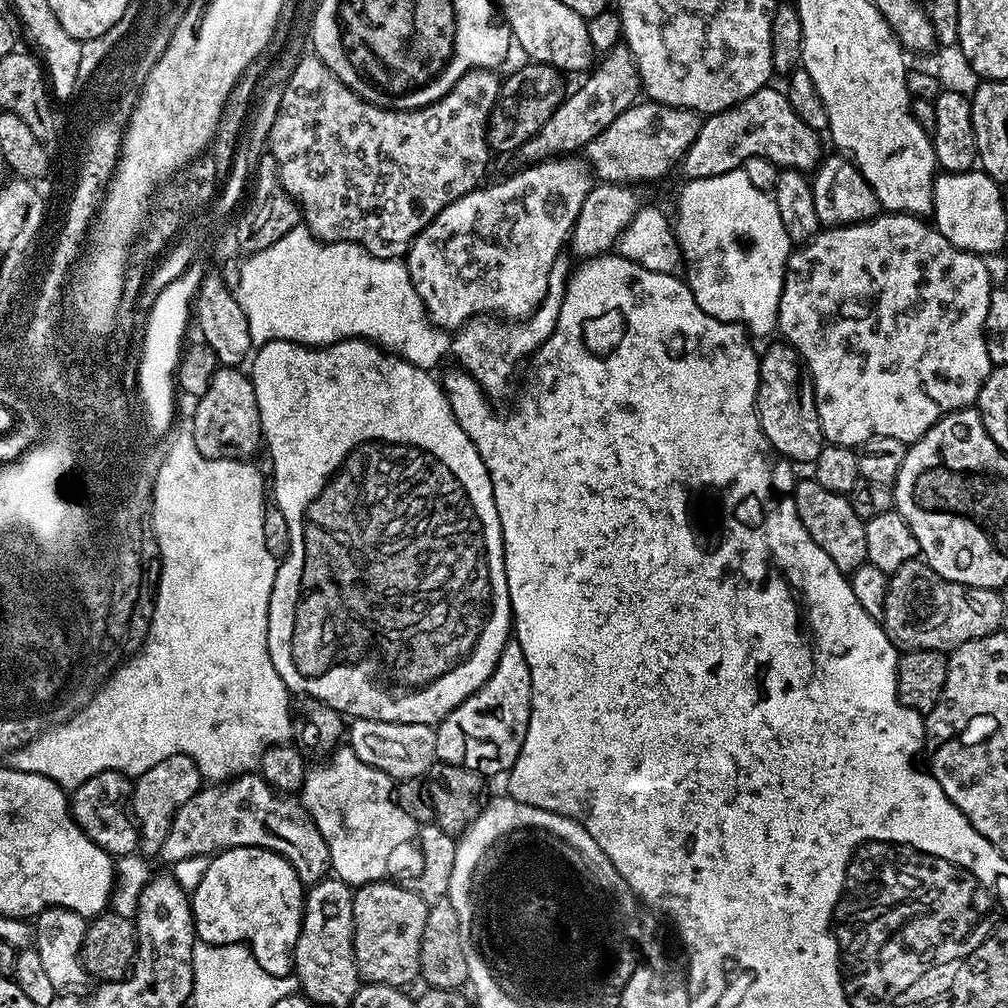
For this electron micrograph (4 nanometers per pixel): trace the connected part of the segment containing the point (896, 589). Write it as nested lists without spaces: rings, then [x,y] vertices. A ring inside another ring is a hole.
[[[917,558],[906,562],[888,577],[886,590],[886,606],[882,621],[884,632],[897,645],[901,653],[914,650],[934,650],[951,654],[962,642],[970,642],[974,638],[986,638],[990,634],[1001,631],[1006,617],[1002,614],[1002,595],[995,588],[979,588],[966,586],[958,582],[950,582],[939,576],[923,559]]]

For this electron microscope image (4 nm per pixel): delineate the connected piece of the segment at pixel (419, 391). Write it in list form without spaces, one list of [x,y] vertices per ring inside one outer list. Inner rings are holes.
[[[277,342],[277,343],[274,343],[274,344],[261,344],[261,345],[259,345],[259,347],[257,347],[257,348],[256,348],[256,349],[255,349],[255,352],[256,352],[256,376],[255,376],[255,372],[254,372],[254,383],[255,383],[255,386],[256,386],[256,401],[257,401],[257,402],[258,402],[258,414],[259,414],[259,415],[260,415],[260,422],[261,422],[261,424],[260,424],[260,430],[261,430],[261,433],[262,433],[262,440],[263,440],[263,443],[264,443],[264,444],[265,444],[265,445],[266,445],[266,452],[267,452],[267,448],[268,448],[268,456],[269,456],[269,458],[270,458],[270,459],[272,459],[272,476],[271,476],[271,472],[270,472],[270,484],[271,484],[271,487],[272,487],[272,484],[273,484],[273,486],[274,486],[274,487],[276,487],[276,495],[274,495],[274,501],[275,501],[275,504],[276,504],[276,505],[277,505],[277,507],[279,507],[279,508],[280,508],[280,510],[281,510],[281,512],[282,512],[282,514],[284,514],[284,515],[285,515],[285,518],[286,518],[286,523],[287,523],[287,525],[288,525],[288,527],[289,527],[289,552],[288,552],[288,554],[287,554],[287,556],[286,556],[286,557],[284,557],[284,558],[283,558],[283,559],[281,559],[281,560],[280,560],[280,561],[279,561],[279,564],[278,564],[278,567],[277,567],[277,568],[276,568],[276,569],[275,569],[275,572],[274,572],[274,575],[273,575],[273,577],[272,577],[272,593],[271,593],[271,594],[270,594],[270,606],[269,606],[269,607],[268,607],[268,609],[267,609],[267,610],[268,610],[268,649],[269,649],[269,650],[270,650],[270,662],[274,662],[274,670],[278,670],[278,674],[279,674],[279,675],[280,675],[280,677],[281,677],[281,678],[282,678],[282,682],[283,682],[283,683],[284,683],[284,684],[285,684],[285,685],[286,685],[286,687],[287,687],[287,688],[288,688],[288,690],[289,690],[289,693],[292,693],[292,694],[296,694],[296,692],[301,692],[301,693],[298,693],[298,694],[299,694],[299,695],[300,695],[300,696],[301,696],[301,697],[304,697],[304,698],[305,698],[305,697],[312,697],[312,698],[314,698],[314,699],[320,699],[320,700],[321,700],[321,701],[322,701],[322,702],[324,702],[324,703],[328,703],[328,704],[329,704],[329,706],[330,706],[330,707],[333,707],[333,708],[334,708],[334,710],[336,710],[336,711],[337,711],[337,712],[338,712],[338,713],[341,713],[341,714],[343,714],[343,715],[344,715],[344,716],[345,716],[345,717],[348,717],[348,718],[355,718],[355,719],[358,719],[358,720],[361,720],[361,719],[362,719],[362,718],[370,718],[370,719],[371,719],[371,720],[414,720],[414,721],[417,721],[417,722],[439,722],[439,721],[441,721],[441,720],[444,720],[444,719],[445,719],[445,718],[446,718],[446,714],[450,714],[450,710],[454,710],[454,709],[455,709],[455,708],[456,708],[456,705],[458,705],[458,704],[461,704],[461,702],[462,702],[462,701],[464,701],[464,700],[465,700],[465,699],[466,699],[466,698],[470,698],[470,694],[474,694],[474,690],[478,690],[478,689],[479,689],[479,688],[481,688],[481,686],[483,686],[483,685],[484,685],[484,684],[485,684],[485,682],[486,682],[486,681],[487,681],[487,680],[488,680],[488,679],[489,679],[489,678],[490,678],[490,674],[491,674],[491,672],[492,672],[492,671],[493,671],[493,670],[494,670],[494,666],[495,666],[495,665],[496,665],[496,663],[497,663],[497,662],[498,662],[498,658],[499,658],[499,656],[500,656],[500,655],[501,655],[501,654],[502,654],[502,650],[503,650],[503,649],[504,649],[504,647],[505,647],[505,646],[506,646],[506,642],[507,642],[507,641],[508,641],[508,639],[509,639],[509,637],[508,637],[508,636],[507,636],[507,635],[506,635],[506,634],[508,634],[508,633],[511,633],[511,632],[512,632],[512,631],[513,631],[513,628],[514,628],[514,625],[513,625],[513,622],[512,622],[512,603],[511,603],[511,602],[510,602],[510,594],[509,594],[509,593],[508,593],[508,591],[506,591],[506,585],[505,585],[505,583],[504,583],[504,539],[503,539],[503,538],[502,538],[502,530],[501,530],[501,529],[500,529],[500,528],[499,528],[499,526],[498,526],[498,521],[497,521],[497,518],[496,518],[496,507],[495,507],[495,506],[494,506],[494,490],[493,490],[493,489],[492,489],[492,488],[490,488],[490,487],[488,487],[488,471],[487,471],[487,470],[486,470],[486,466],[485,466],[485,465],[484,465],[484,463],[483,463],[483,462],[482,462],[482,461],[481,461],[481,458],[480,458],[480,455],[479,455],[479,454],[478,454],[478,450],[477,450],[477,449],[476,449],[476,448],[474,448],[474,447],[472,447],[472,444],[471,444],[471,443],[470,443],[470,442],[469,442],[469,441],[468,441],[468,439],[467,439],[467,438],[466,438],[466,437],[465,437],[465,434],[464,434],[464,431],[463,431],[463,430],[462,430],[462,426],[458,426],[458,425],[457,425],[457,424],[456,424],[456,419],[455,419],[455,417],[454,417],[454,416],[453,416],[453,415],[451,415],[451,414],[450,414],[450,407],[449,407],[449,403],[448,403],[448,401],[447,401],[447,399],[444,399],[444,398],[442,398],[442,388],[441,388],[441,386],[442,386],[442,384],[441,384],[441,381],[440,381],[440,380],[439,380],[439,379],[437,379],[437,377],[436,377],[436,380],[435,380],[435,378],[434,378],[434,377],[432,377],[432,376],[435,376],[435,375],[433,375],[433,373],[432,373],[432,372],[431,372],[431,371],[429,371],[429,369],[427,369],[427,368],[414,368],[414,367],[412,367],[412,364],[411,364],[411,363],[410,363],[410,362],[406,362],[406,361],[405,361],[405,360],[401,360],[401,359],[400,359],[400,357],[398,357],[398,356],[393,356],[393,355],[392,355],[392,353],[391,353],[391,352],[386,352],[386,351],[384,351],[384,349],[383,349],[383,348],[381,348],[381,347],[379,347],[379,346],[378,346],[378,347],[377,347],[377,345],[375,345],[375,344],[373,344],[373,343],[371,343],[371,342],[341,342],[341,343],[338,343],[338,344],[326,344],[326,345],[323,345],[323,348],[322,348],[322,350],[306,350],[306,348],[305,348],[305,345],[302,345],[302,344],[290,344],[290,343],[287,343],[287,342]]]

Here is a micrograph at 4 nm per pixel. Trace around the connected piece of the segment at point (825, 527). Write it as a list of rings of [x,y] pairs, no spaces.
[[[797,479],[792,490],[792,497],[798,510],[798,518],[802,518],[802,526],[810,534],[818,546],[822,546],[824,559],[834,562],[838,570],[851,574],[855,568],[866,563],[866,526],[862,517],[854,514],[854,506],[850,506],[847,495],[826,490],[816,479]]]

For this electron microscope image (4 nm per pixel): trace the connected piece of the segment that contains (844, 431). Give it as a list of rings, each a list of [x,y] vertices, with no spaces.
[[[889,212],[878,214],[872,220],[863,220],[860,224],[842,224],[839,226],[828,226],[817,232],[816,237],[809,240],[807,244],[801,244],[788,257],[788,269],[784,275],[784,285],[782,286],[782,298],[778,306],[778,332],[787,343],[794,346],[794,350],[804,359],[804,365],[808,367],[808,372],[812,376],[812,385],[816,391],[816,405],[818,406],[818,422],[822,426],[822,434],[825,441],[830,444],[841,444],[847,448],[856,448],[862,442],[866,442],[875,436],[893,436],[902,441],[903,444],[911,446],[915,440],[921,440],[926,434],[926,430],[930,430],[942,417],[947,416],[949,412],[957,412],[960,408],[971,408],[976,403],[978,394],[982,390],[982,382],[986,382],[989,372],[993,369],[993,364],[988,357],[986,350],[986,338],[984,337],[984,323],[986,322],[986,310],[990,310],[990,294],[994,287],[994,281],[988,273],[988,265],[983,255],[975,252],[969,252],[962,248],[955,248],[952,243],[947,240],[944,233],[939,232],[927,219],[910,216],[907,212]]]

